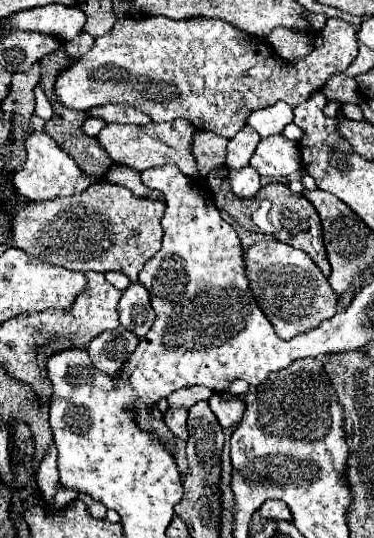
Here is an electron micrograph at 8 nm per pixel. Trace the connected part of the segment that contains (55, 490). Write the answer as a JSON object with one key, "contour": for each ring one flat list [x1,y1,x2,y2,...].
{"contour":[[50,445,46,451,44,451,44,457,40,461,40,469,38,469,38,475,36,475,36,483,38,483,38,489,40,489,40,495,42,499,46,501,46,505,50,509,62,509,66,507,66,503,70,503,72,499,78,497,78,491,72,489,72,487,64,487,60,483,60,475,58,475,58,451,54,445]]}

